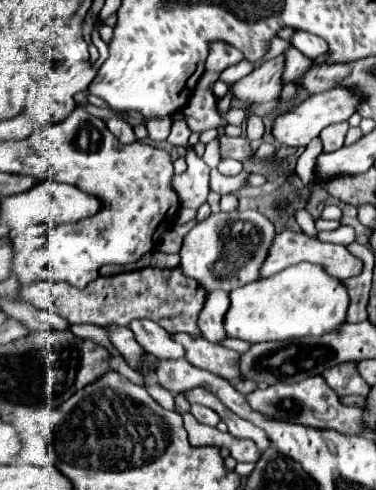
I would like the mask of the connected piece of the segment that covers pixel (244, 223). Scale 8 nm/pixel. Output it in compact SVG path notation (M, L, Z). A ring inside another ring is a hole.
M255 210L211 214L185 236L179 268L183 270L183 274L195 278L209 292L231 292L261 278L261 268L273 246L275 234L275 226L261 212Z

